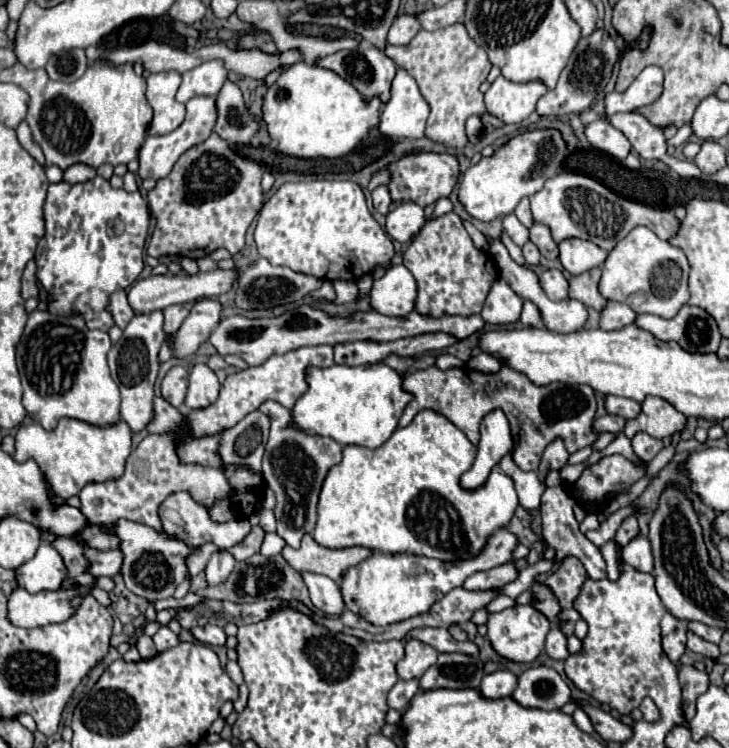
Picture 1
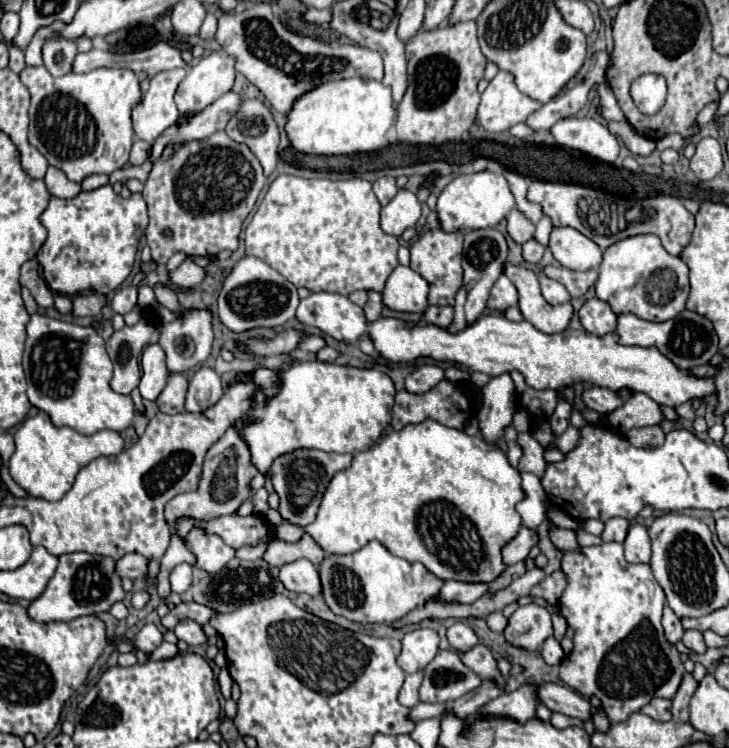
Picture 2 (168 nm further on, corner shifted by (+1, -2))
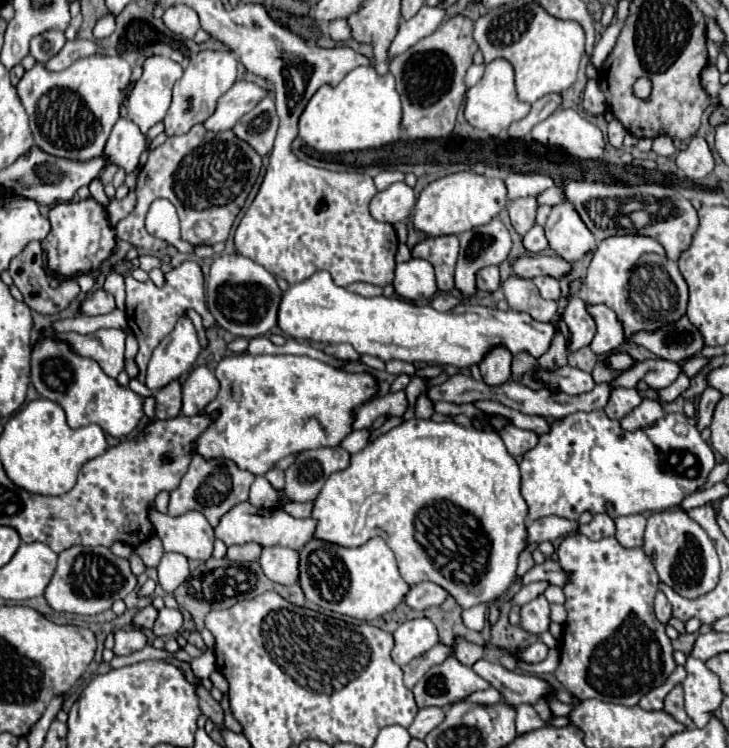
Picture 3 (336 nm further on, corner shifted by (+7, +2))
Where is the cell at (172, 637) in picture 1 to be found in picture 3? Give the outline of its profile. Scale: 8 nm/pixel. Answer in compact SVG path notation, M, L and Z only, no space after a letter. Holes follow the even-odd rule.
M134 628L134 630L118 630L114 634L114 638L116 638L116 646L114 646L114 654L116 656L132 654L136 650L142 650L148 644L148 638L146 638L146 634L140 628Z

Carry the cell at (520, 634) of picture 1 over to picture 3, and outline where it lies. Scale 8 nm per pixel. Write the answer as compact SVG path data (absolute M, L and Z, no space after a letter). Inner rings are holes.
M544 596L534 598L532 602L520 608L520 628L528 634L540 636L550 626L550 606Z

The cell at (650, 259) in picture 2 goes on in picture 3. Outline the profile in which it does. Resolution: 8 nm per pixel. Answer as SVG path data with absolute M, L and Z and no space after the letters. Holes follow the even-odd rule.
M610 236L598 244L588 276L584 282L586 302L606 304L618 314L626 336L638 330L656 330L676 322L686 314L688 284L678 270L678 264L666 258L664 248L648 236ZM656 254L656 258L644 258ZM656 260L656 264L652 264Z

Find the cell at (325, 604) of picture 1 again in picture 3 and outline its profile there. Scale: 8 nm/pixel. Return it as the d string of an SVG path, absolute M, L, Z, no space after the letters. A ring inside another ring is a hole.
M272 546L262 550L260 566L264 574L284 586L298 584L298 552L292 548L282 548L282 546Z

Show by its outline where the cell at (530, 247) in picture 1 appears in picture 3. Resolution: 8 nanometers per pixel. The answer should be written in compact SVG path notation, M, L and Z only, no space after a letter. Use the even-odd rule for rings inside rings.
M536 224L536 226L522 238L522 244L524 244L524 248L526 248L530 254L540 254L540 252L548 246L548 240L546 240L546 236L544 236L544 228Z

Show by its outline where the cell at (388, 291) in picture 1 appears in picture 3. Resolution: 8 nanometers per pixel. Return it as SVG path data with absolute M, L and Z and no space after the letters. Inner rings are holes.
M412 258L404 264L398 264L392 286L398 296L416 304L430 300L438 292L432 264L420 258Z

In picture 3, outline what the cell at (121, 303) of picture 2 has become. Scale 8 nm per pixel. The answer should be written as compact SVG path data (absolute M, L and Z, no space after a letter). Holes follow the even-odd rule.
M96 290L90 298L86 298L80 306L82 314L86 316L96 316L96 314L108 314L116 308L116 302L114 302L114 296L108 294L106 290Z

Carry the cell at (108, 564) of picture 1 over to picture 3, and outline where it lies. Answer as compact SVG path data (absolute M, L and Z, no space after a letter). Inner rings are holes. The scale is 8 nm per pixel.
M150 538L146 542L142 542L138 548L136 548L136 554L142 558L144 566L146 568L156 568L164 550L162 550L162 542L158 538Z

